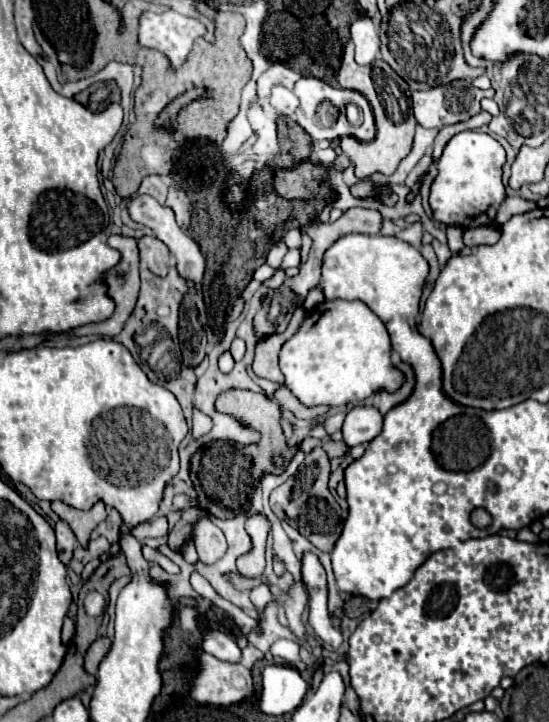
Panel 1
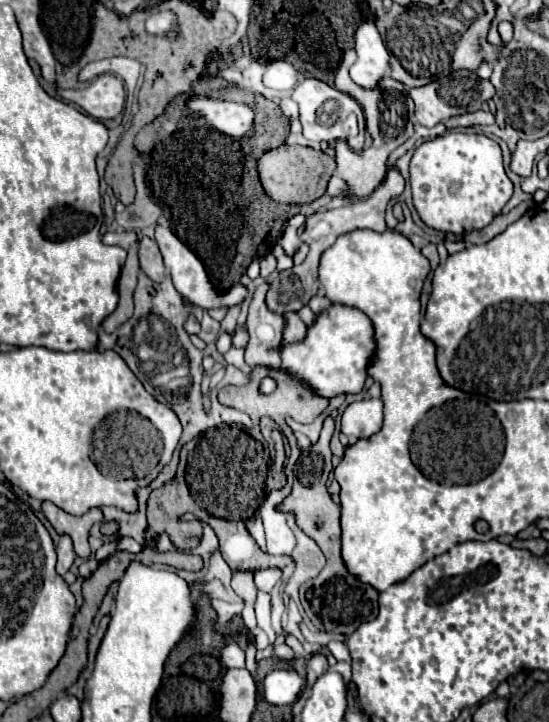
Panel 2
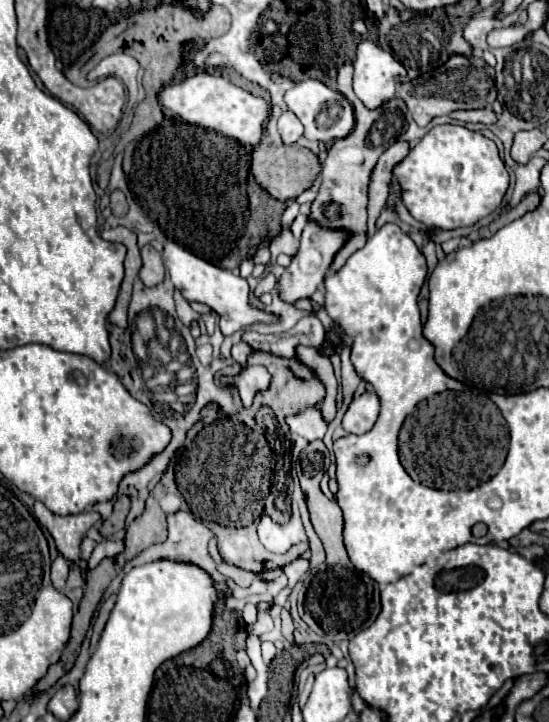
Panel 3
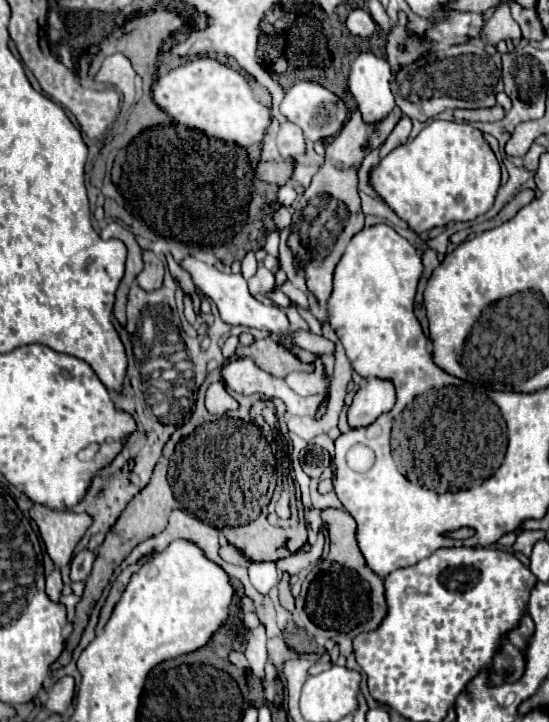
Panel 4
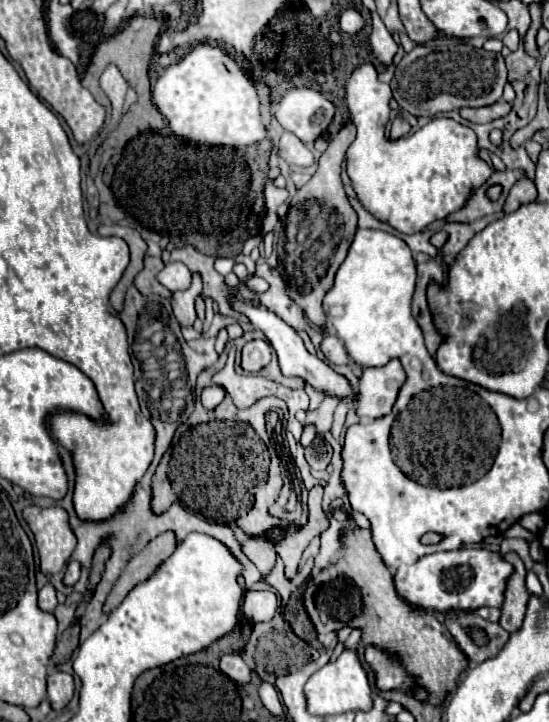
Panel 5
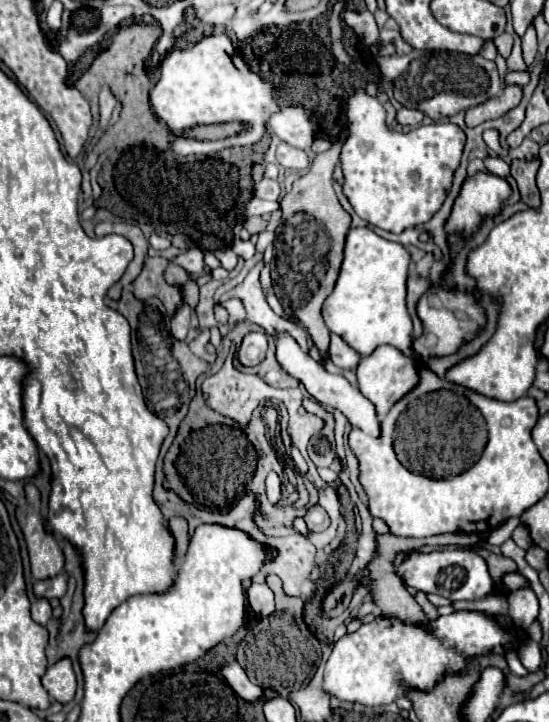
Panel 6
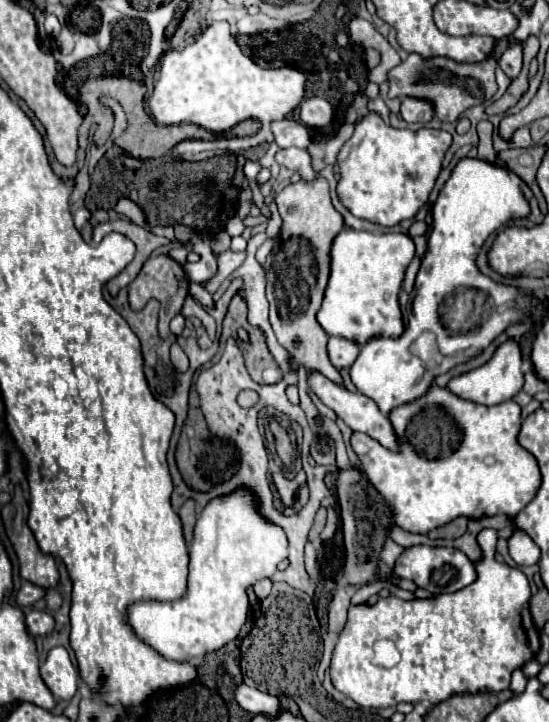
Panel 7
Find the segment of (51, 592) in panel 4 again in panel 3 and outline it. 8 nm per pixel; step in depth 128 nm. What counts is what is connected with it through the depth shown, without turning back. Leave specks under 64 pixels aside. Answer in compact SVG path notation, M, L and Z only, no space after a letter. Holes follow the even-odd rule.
M58 556L52 564L52 584L54 584L54 588L62 590L66 578L68 578L68 562L62 556Z

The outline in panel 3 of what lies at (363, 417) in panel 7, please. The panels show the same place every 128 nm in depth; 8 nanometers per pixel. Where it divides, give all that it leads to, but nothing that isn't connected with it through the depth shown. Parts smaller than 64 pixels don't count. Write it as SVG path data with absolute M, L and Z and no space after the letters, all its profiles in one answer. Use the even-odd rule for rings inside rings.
M168 242L164 246L164 262L166 262L166 268L172 276L174 286L182 292L182 296L186 300L202 302L202 304L210 306L220 316L220 330L222 330L224 336L228 336L236 330L242 330L250 324L278 324L280 322L278 314L274 314L270 310L256 308L256 306L250 304L250 300L248 300L248 290L250 288L248 288L248 282L242 276L232 274L230 270L218 268L218 266L210 264L208 260L202 260L202 258L194 256L192 252L184 250L176 242Z

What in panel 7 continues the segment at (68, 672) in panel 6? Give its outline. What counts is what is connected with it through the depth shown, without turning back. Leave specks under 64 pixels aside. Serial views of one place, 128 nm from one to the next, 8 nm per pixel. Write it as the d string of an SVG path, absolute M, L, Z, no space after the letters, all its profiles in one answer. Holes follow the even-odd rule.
M56 646L48 652L46 662L40 666L40 674L44 684L58 700L70 700L78 690L78 672L62 646Z

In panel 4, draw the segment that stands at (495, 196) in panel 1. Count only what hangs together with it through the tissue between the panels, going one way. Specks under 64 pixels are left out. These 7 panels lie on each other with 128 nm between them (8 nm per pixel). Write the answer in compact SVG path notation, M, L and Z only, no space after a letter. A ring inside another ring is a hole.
M432 120L414 140L394 148L372 166L368 182L410 230L422 234L434 226L468 222L484 214L492 206L500 186L500 164L478 128Z

